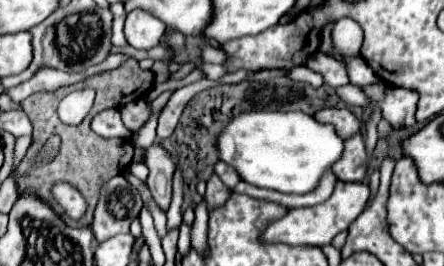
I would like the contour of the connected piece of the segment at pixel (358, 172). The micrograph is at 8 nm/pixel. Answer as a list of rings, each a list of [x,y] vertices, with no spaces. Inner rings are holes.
[[[360,135],[346,141],[344,157],[338,161],[336,167],[332,167],[332,171],[340,181],[364,181],[368,173],[368,155],[364,139]]]

